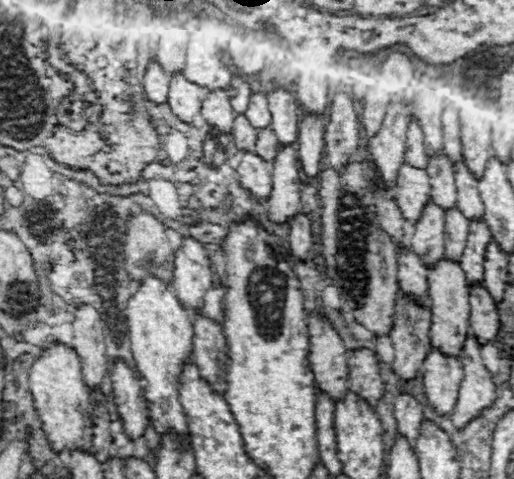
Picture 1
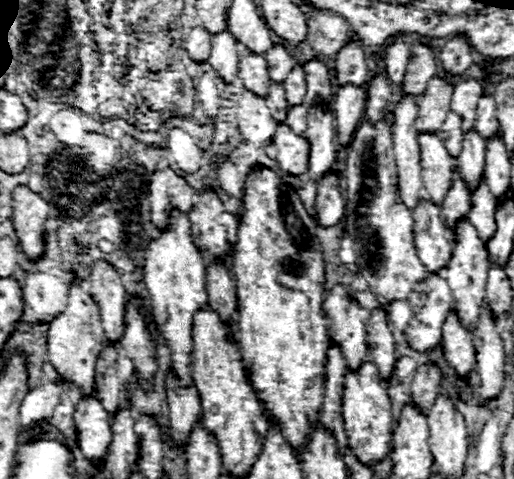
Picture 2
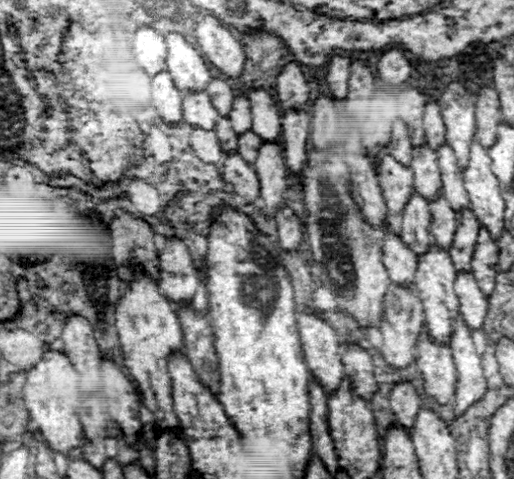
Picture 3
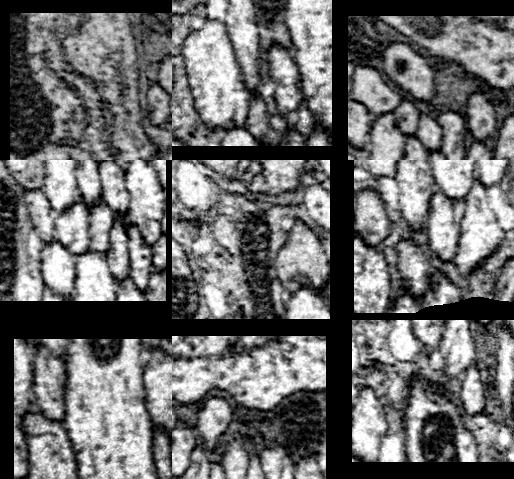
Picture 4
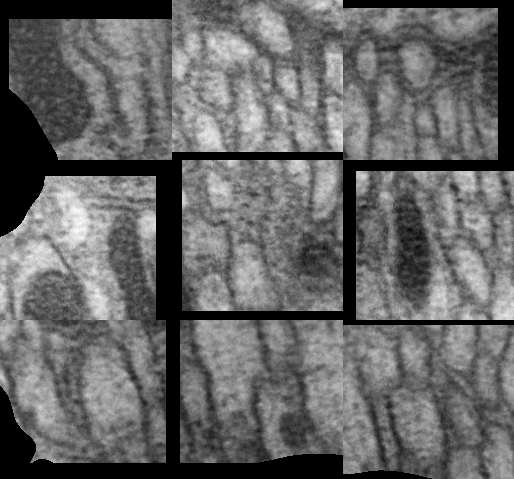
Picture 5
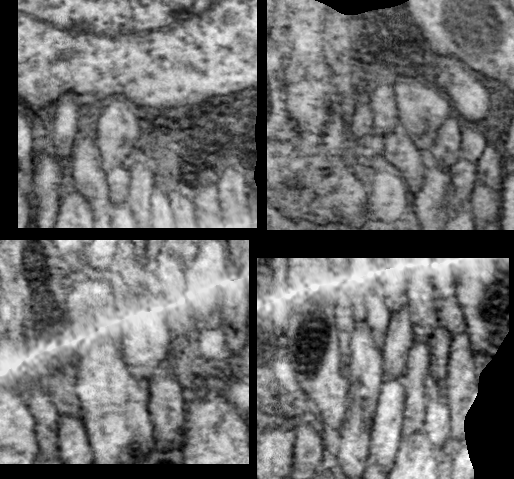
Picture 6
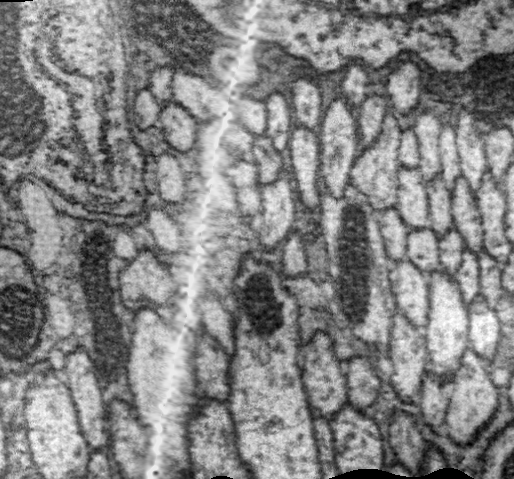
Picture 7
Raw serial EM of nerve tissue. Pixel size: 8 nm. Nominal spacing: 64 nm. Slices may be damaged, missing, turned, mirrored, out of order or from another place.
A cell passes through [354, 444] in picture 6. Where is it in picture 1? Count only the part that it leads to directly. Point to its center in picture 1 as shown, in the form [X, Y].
[411, 336]

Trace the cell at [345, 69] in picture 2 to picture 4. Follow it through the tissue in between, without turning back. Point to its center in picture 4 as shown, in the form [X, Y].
[481, 119]

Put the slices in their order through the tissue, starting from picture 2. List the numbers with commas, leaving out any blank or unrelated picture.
2, 3, 1, 4, 7, 5, 6

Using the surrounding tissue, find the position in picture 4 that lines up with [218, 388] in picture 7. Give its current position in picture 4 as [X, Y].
[58, 416]

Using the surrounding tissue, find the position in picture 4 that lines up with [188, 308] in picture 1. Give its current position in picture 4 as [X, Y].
[361, 448]

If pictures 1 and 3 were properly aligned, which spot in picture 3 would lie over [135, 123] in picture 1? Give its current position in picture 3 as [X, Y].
[120, 139]

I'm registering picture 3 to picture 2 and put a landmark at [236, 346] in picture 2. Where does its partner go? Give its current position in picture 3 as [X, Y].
[213, 372]

